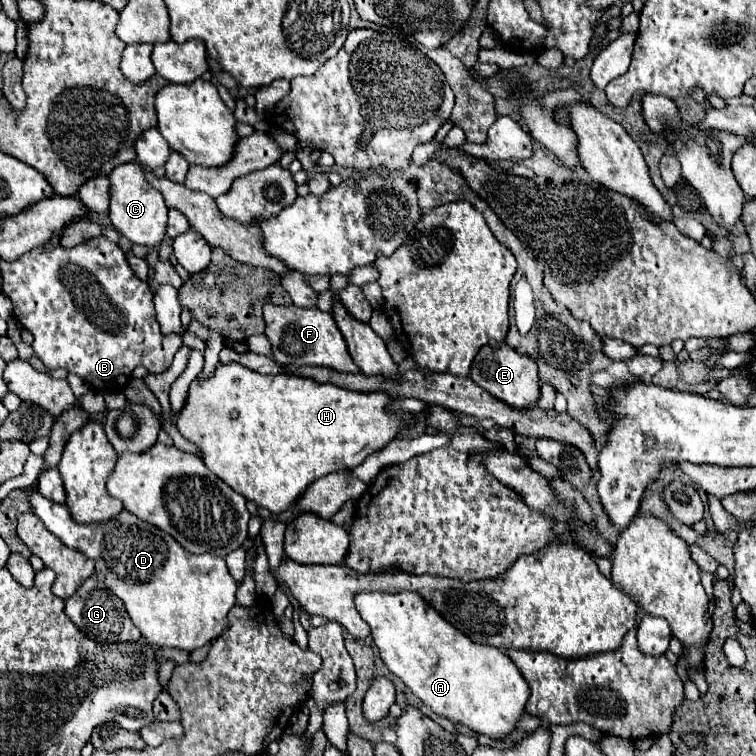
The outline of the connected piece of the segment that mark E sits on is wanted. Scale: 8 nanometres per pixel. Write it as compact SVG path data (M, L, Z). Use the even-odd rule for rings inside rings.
M500 344L498 348L484 346L476 354L476 358L472 362L470 378L480 388L488 390L488 394L492 394L500 402L504 402L504 404L508 404L508 406L512 406L516 410L524 410L524 408L536 406L536 402L540 398L540 378L538 378L538 366L536 366L536 362L530 356L518 354L508 344Z

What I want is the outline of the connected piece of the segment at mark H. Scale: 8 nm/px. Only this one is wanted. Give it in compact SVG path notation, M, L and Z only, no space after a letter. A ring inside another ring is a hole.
M232 362L218 364L216 374L210 380L192 382L186 406L178 416L178 430L202 450L208 470L212 470L246 500L254 500L272 514L280 514L288 510L314 480L330 472L356 468L372 452L382 450L392 438L396 438L400 430L416 424L410 412L390 412L388 406L392 400L394 398L386 392L352 392L294 374L264 376ZM232 410L238 412L236 418L230 418Z

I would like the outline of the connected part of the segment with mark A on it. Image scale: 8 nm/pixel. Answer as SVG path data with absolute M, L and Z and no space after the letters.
M362 592L356 594L356 608L360 616L372 628L372 640L380 650L380 658L434 714L468 726L476 734L484 734L494 740L502 740L516 730L518 720L524 716L526 702L530 698L530 686L508 658L508 654L496 650L494 646L476 644L464 634L460 634L452 624L444 622L436 610L420 598L420 594L400 592L400 594L380 594L380 592Z

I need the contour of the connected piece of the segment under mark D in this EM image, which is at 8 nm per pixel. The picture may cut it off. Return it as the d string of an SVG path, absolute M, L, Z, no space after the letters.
M38 492L30 494L30 502L34 506L34 514L44 522L44 526L48 526L52 534L56 534L68 548L78 550L96 562L98 580L124 602L126 612L148 644L192 652L202 648L206 642L216 640L228 628L228 610L236 604L238 584L230 576L228 566L220 556L188 554L170 534L140 520L128 510L122 510L118 516L104 522L78 524L72 520L68 506L50 502Z

